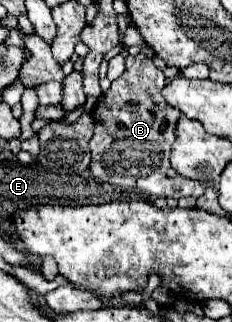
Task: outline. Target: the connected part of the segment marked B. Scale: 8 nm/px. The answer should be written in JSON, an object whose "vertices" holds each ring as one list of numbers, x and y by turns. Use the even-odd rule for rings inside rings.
{"vertices":[[143,53,127,57,125,73,111,83,109,91,99,97,95,109,91,111,95,131,93,131,93,137,89,143,89,149,91,149,89,173,95,181,111,183,111,185,117,185,123,189,141,189,155,197,171,195,175,199,181,199,181,197,189,197,189,195,193,195,193,197,203,195,203,191,205,191,203,183,181,177,169,163,171,145,175,143,175,123,179,123,181,115,179,115,179,111,175,111,173,107,169,107,163,101,163,97,161,97,163,85,165,85,163,71,157,69,149,57,145,57]]}

